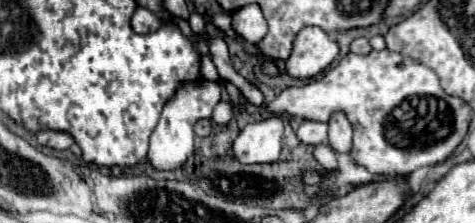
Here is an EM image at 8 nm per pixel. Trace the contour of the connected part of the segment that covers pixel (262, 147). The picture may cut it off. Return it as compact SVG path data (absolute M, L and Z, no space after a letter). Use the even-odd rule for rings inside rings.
M271 117L247 125L233 141L233 155L239 163L275 163L281 153L283 121Z

